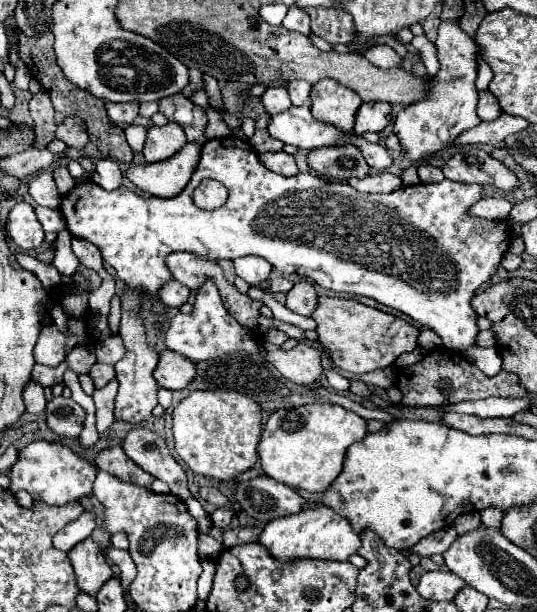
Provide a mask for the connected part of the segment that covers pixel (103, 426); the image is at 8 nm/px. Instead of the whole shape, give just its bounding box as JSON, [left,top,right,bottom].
[92,380,118,434]

